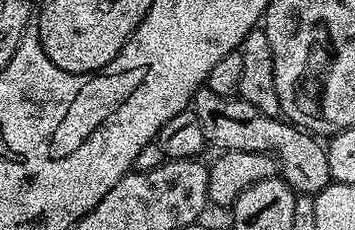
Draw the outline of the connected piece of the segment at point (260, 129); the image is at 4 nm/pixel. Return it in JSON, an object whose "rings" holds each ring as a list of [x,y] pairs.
{"rings":[[[205,88],[194,93],[192,109],[196,120],[200,120],[200,128],[204,128],[207,143],[211,147],[215,146],[215,151],[239,150],[274,155],[278,159],[282,181],[294,189],[295,195],[313,196],[330,185],[332,179],[328,172],[325,145],[315,135],[295,126],[293,122],[260,112],[260,108],[248,104],[248,100],[241,96],[216,96],[216,92]]]}

